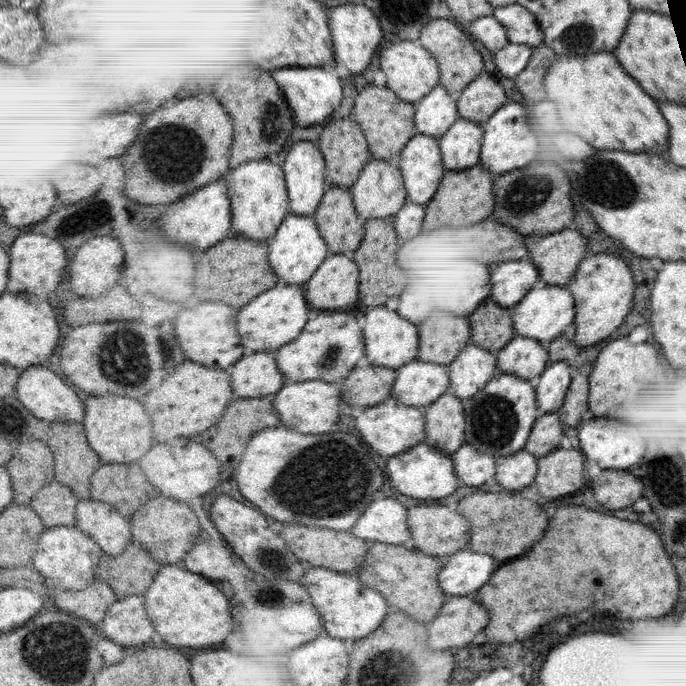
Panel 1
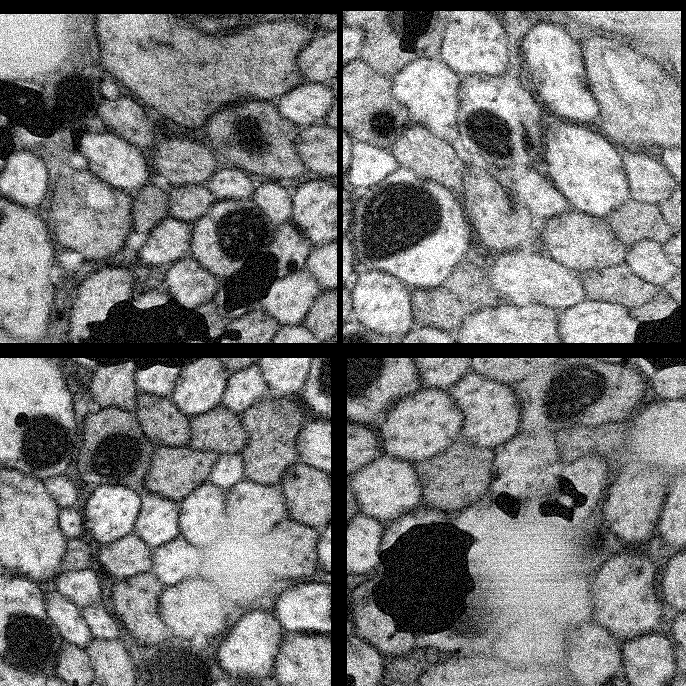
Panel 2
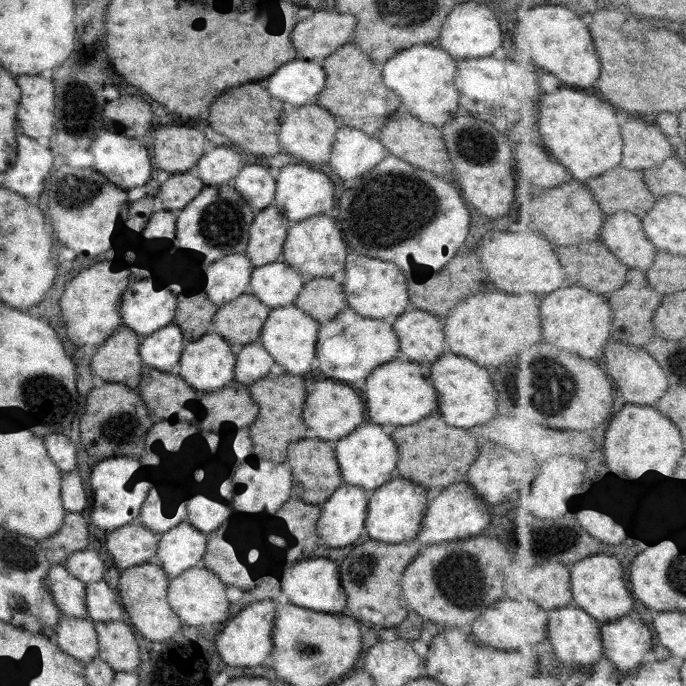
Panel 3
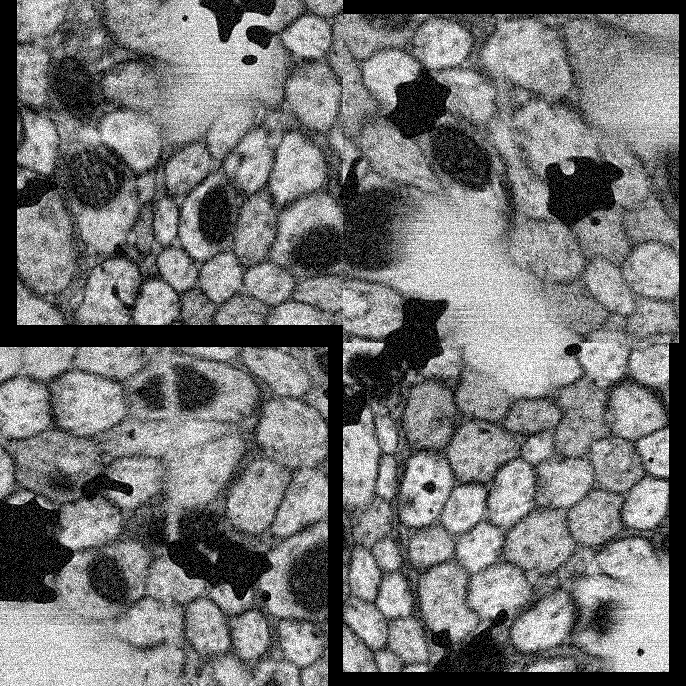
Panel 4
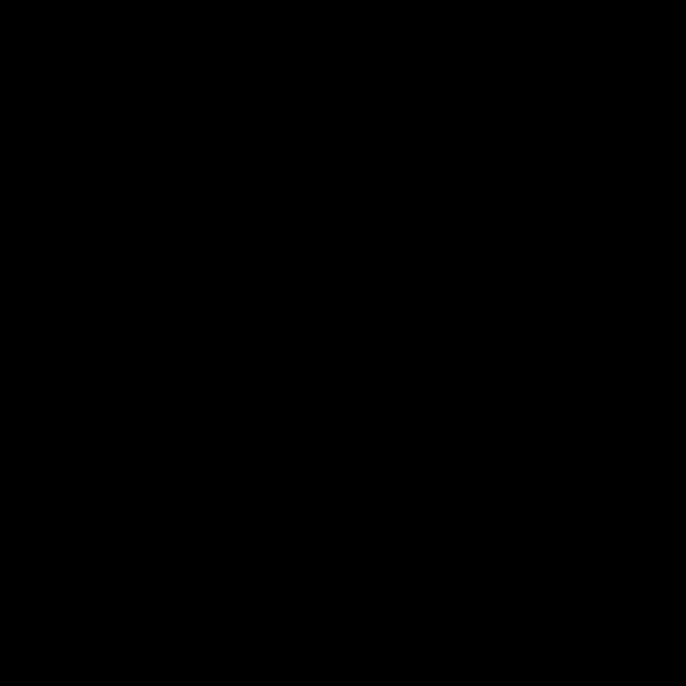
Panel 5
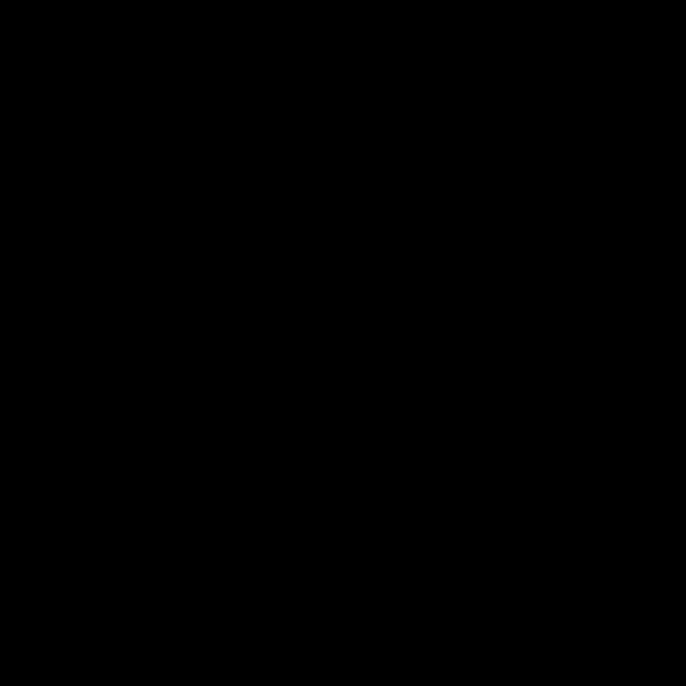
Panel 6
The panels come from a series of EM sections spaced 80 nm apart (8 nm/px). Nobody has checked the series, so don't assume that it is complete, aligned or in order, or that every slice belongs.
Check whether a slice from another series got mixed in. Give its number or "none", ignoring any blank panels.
none

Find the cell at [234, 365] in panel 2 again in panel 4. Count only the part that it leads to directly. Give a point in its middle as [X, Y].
[240, 317]

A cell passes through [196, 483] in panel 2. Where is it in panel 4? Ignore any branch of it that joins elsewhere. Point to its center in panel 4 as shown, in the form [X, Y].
[476, 452]

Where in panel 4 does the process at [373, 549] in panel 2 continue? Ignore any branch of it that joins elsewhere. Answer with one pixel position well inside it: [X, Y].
[646, 502]

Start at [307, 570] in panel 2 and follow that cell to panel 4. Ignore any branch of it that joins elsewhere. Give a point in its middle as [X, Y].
[593, 520]

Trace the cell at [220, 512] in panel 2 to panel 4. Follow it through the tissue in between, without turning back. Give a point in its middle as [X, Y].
[510, 493]

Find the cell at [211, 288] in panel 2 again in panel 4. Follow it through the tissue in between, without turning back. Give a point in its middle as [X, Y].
[177, 269]

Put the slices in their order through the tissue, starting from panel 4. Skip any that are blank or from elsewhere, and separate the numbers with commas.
4, 3, 1, 2

